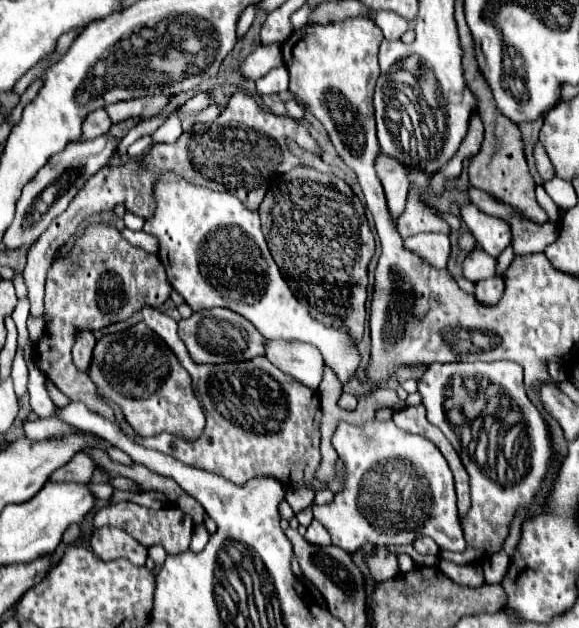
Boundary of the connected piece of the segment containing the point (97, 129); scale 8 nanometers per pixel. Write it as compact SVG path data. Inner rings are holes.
M96 110L96 112L90 112L86 116L86 120L82 122L82 134L78 140L94 140L102 134L106 134L110 130L112 122L108 120L108 114L104 110Z

